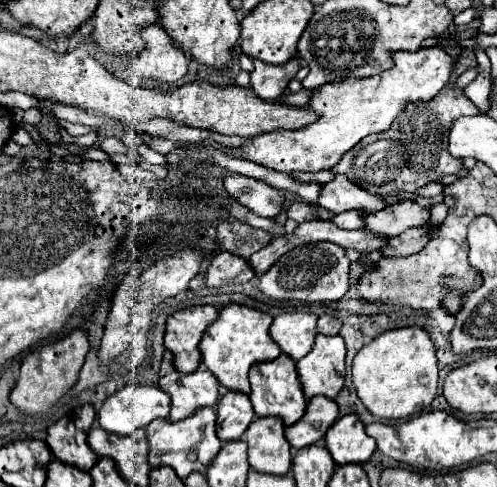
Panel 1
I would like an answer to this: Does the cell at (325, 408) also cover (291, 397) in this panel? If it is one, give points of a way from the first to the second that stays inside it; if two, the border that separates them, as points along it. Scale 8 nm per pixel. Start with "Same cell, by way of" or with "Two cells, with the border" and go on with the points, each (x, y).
Two cells, with the border (285, 426), (293, 425), (294, 423), (296, 423), (296, 421), (299, 421), (302, 418), (302, 415), (304, 415), (304, 413), (306, 412), (307, 400)

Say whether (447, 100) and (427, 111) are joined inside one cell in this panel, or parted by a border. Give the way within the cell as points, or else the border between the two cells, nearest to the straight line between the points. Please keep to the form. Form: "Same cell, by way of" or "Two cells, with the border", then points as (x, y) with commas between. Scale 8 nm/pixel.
Same cell, by way of (437, 108)

